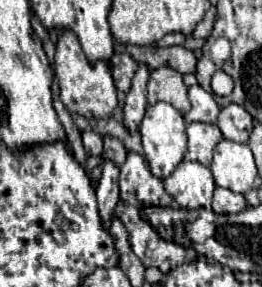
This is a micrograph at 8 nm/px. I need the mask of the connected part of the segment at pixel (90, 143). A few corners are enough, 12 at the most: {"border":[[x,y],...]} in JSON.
{"border":[[93,130],[83,132],[83,146],[89,156],[103,152],[103,136]]}

